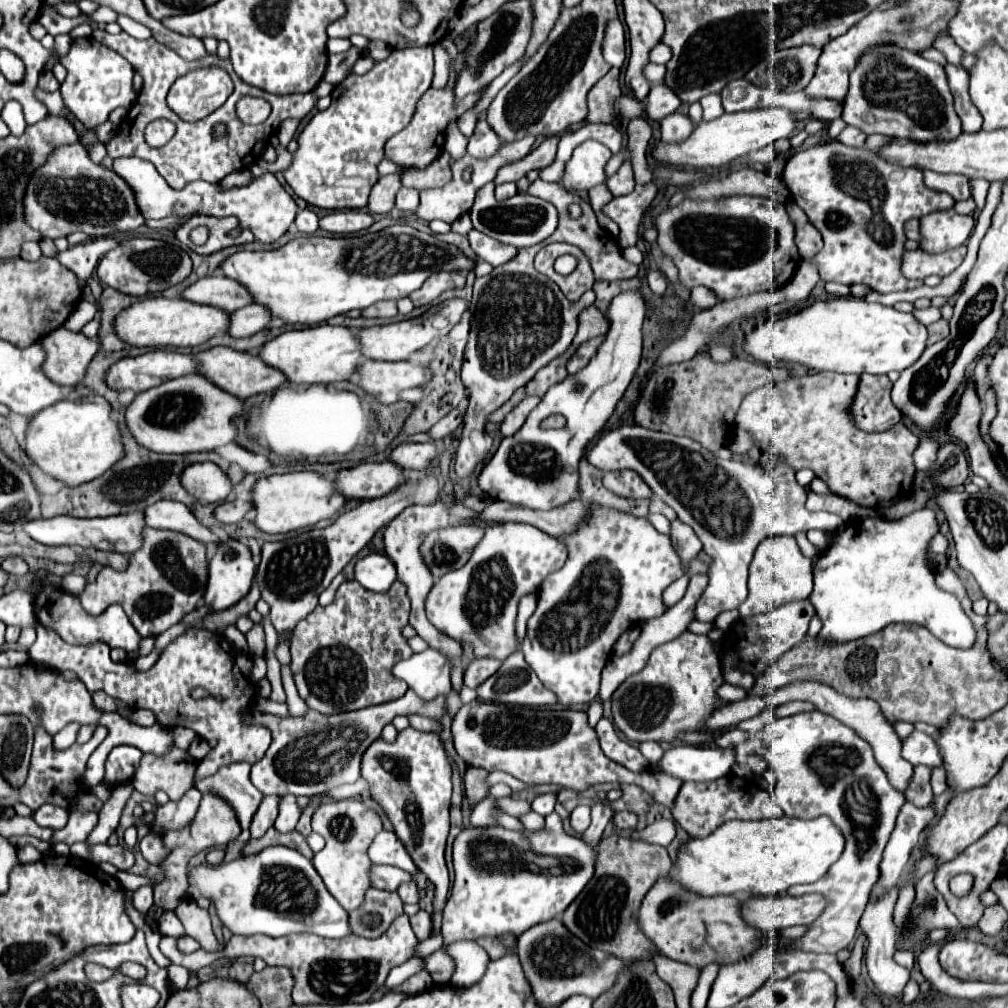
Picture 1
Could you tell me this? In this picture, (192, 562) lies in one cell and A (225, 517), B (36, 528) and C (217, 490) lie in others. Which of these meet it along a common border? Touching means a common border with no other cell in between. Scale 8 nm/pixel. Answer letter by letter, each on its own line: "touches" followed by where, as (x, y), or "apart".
A: apart
B: touches (142, 542)
C: apart

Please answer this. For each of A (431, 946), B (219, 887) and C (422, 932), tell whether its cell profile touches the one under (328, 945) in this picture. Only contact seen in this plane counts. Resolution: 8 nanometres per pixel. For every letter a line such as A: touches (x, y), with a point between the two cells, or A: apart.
A: touches (414, 948)
B: touches (292, 933)
C: touches (412, 929)

